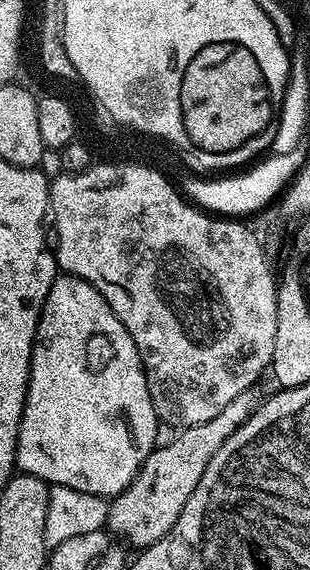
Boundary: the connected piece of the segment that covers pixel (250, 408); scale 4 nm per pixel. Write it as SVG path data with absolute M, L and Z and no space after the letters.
M259 387L241 391L237 399L229 402L229 407L221 411L221 415L213 415L204 425L194 425L174 434L168 445L160 444L145 459L133 483L124 493L110 498L105 509L105 525L116 538L122 539L132 550L142 551L157 543L177 523L177 515L185 511L185 503L189 503L189 495L197 491L197 483L201 483L201 475L205 475L205 467L209 467L209 459L217 455L221 443L237 431L255 414L264 400L265 393Z

